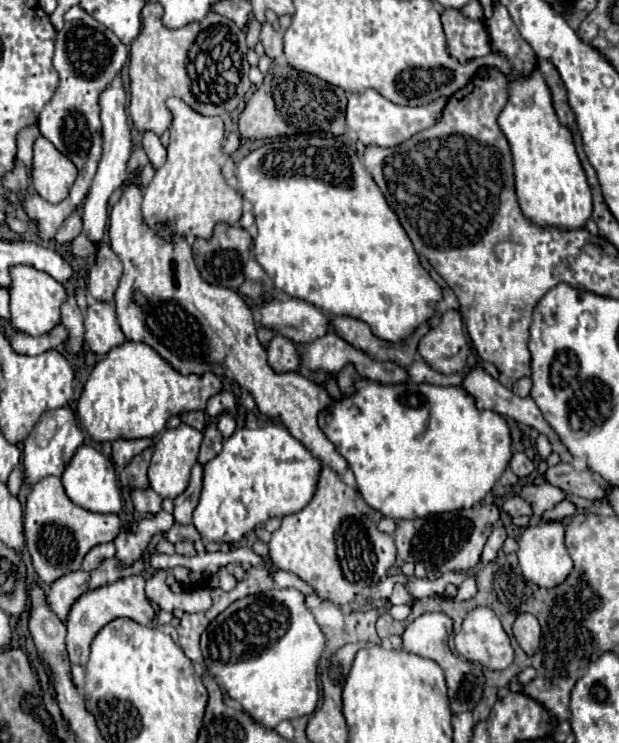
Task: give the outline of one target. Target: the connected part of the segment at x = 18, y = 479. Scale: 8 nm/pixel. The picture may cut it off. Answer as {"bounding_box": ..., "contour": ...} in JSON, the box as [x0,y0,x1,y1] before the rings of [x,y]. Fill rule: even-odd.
{"bounding_box":[7,466,23,496],"contour":[[[21,466],[20,468],[13,470],[8,478],[7,486],[12,496],[18,495],[18,492],[22,484],[23,484],[23,467]]]}

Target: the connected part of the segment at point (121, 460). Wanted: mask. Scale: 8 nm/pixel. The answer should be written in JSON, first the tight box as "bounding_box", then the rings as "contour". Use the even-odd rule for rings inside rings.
{"bounding_box":[112,438,152,468],"contour":[[[118,438],[112,442],[112,460],[118,468],[126,466],[132,456],[140,454],[142,450],[146,450],[148,446],[152,444],[150,438],[136,438],[136,440],[124,440],[124,438]]]}

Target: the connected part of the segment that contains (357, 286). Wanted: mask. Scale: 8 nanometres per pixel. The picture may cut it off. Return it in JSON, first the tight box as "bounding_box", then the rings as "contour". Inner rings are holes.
{"bounding_box":[238,136,442,342],"contour":[[[312,136],[312,138],[288,138],[286,142],[270,142],[264,144],[256,150],[252,150],[248,156],[242,158],[242,162],[238,164],[238,186],[240,192],[246,200],[252,202],[254,206],[254,216],[256,216],[256,224],[258,224],[258,236],[256,236],[256,244],[254,244],[254,256],[258,260],[258,264],[266,270],[266,274],[272,278],[272,282],[284,290],[288,296],[292,298],[300,298],[304,302],[314,304],[316,308],[340,316],[352,316],[358,320],[364,320],[372,332],[388,342],[400,342],[404,338],[408,338],[420,324],[424,324],[432,314],[432,306],[436,302],[442,300],[442,288],[430,278],[430,274],[420,266],[418,254],[408,238],[408,234],[404,232],[404,228],[400,226],[396,214],[392,214],[392,208],[388,206],[388,202],[384,202],[384,196],[380,194],[380,188],[376,186],[372,174],[368,174],[368,170],[364,170],[364,164],[360,162],[360,158],[356,156],[356,152],[346,146],[344,142],[340,142],[338,138],[322,138],[322,136]]]}

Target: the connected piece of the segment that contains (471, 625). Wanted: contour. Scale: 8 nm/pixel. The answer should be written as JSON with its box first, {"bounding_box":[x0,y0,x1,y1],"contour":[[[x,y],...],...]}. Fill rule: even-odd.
{"bounding_box":[454,608,514,668],"contour":[[[490,608],[472,610],[462,624],[460,634],[456,634],[454,644],[458,654],[466,660],[502,660],[502,664],[494,664],[494,668],[506,668],[514,660],[510,640]]]}

